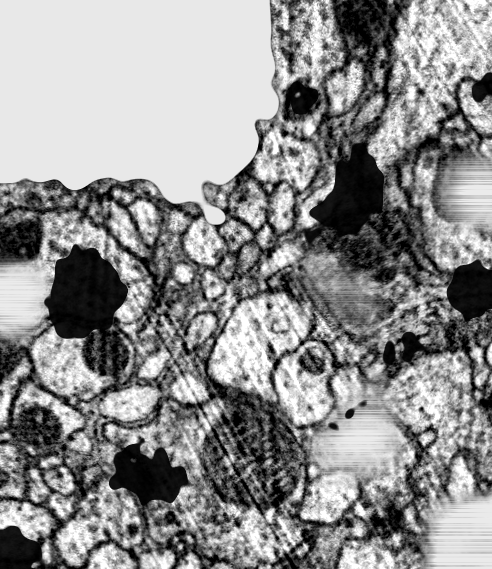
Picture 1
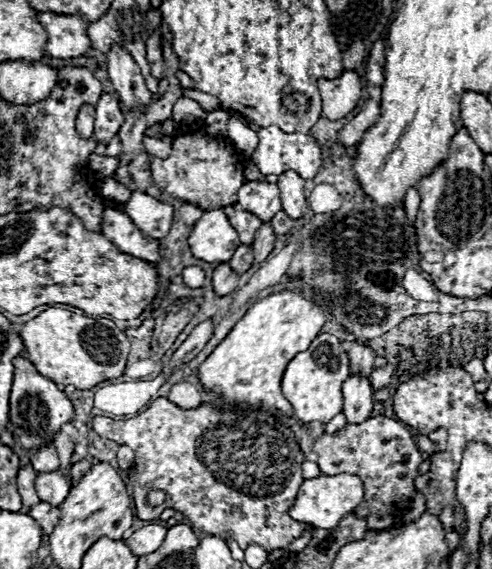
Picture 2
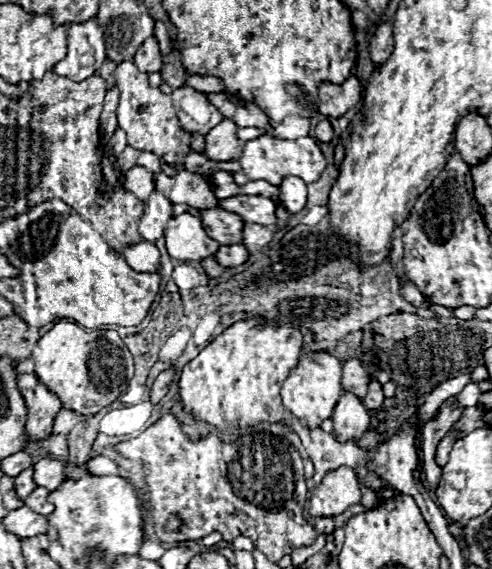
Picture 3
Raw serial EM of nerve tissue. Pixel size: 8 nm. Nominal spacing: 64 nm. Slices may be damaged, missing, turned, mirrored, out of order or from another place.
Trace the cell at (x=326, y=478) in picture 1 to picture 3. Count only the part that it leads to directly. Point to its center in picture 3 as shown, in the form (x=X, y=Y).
(x=339, y=489)

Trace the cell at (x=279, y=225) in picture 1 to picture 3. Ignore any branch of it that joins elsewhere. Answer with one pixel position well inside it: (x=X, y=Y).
(x=294, y=192)

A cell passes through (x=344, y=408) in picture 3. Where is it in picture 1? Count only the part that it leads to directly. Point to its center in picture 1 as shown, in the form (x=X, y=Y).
(x=347, y=385)

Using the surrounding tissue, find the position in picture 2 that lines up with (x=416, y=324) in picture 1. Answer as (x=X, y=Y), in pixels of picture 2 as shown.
(x=419, y=332)

